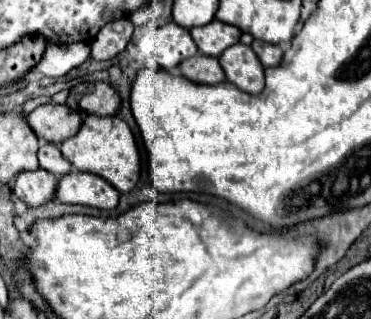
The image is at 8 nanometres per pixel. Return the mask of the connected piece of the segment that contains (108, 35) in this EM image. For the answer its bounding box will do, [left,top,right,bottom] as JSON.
[92,17,134,61]

